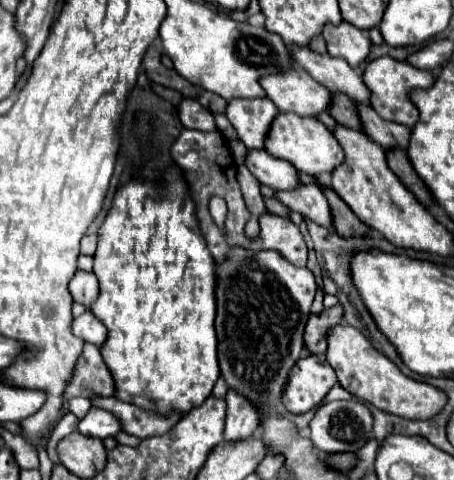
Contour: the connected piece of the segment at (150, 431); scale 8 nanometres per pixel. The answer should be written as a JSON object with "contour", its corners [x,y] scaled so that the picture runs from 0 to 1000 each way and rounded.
{"contour":[[[247,825],[242,829],[211,829],[211,833],[203,833],[203,846],[251,863],[269,883],[269,900],[300,908],[308,917],[335,913],[335,908],[357,908],[396,875],[392,858],[383,858],[374,867],[344,867],[330,858],[313,858],[304,846],[264,838]]]}

